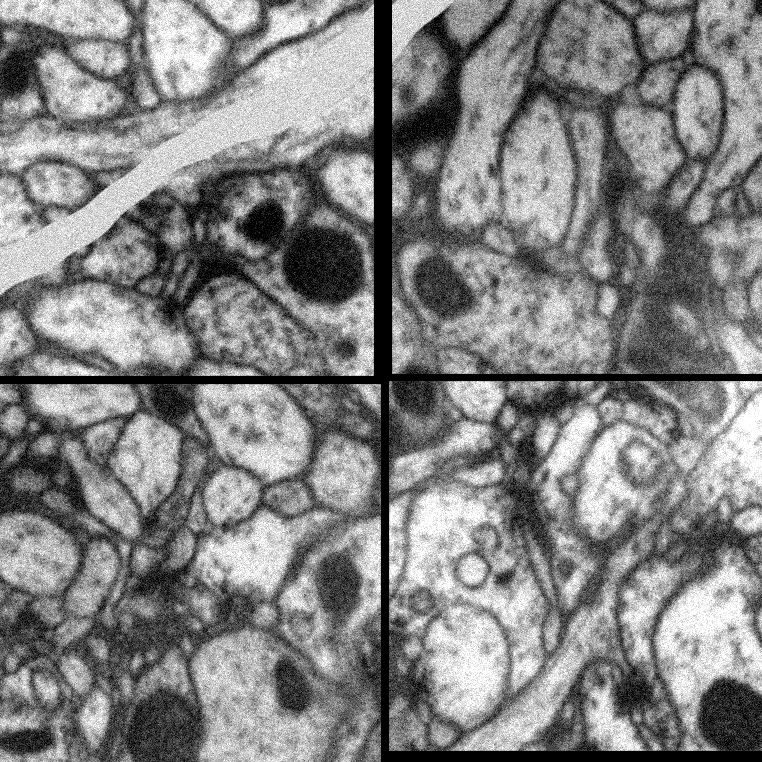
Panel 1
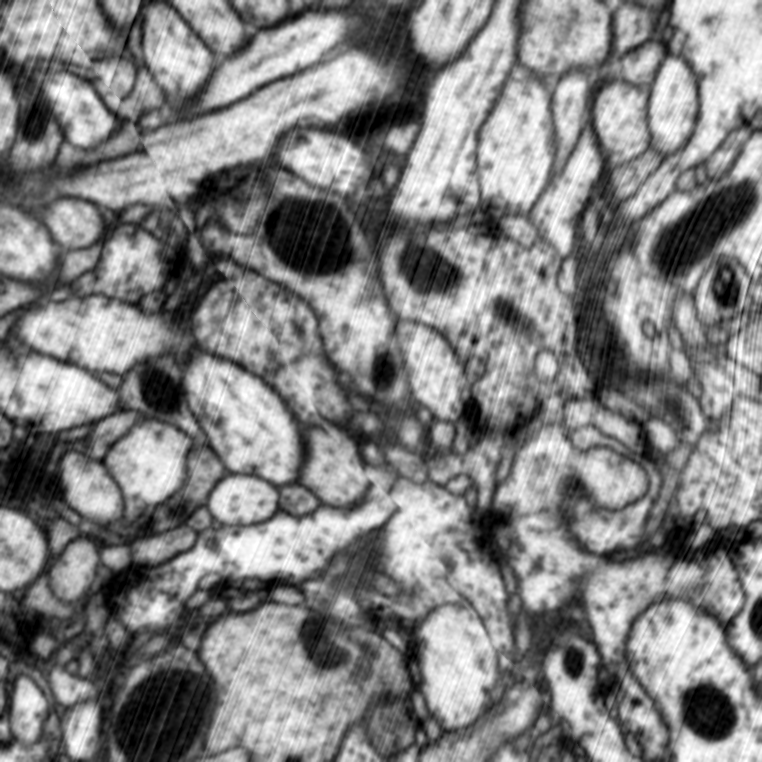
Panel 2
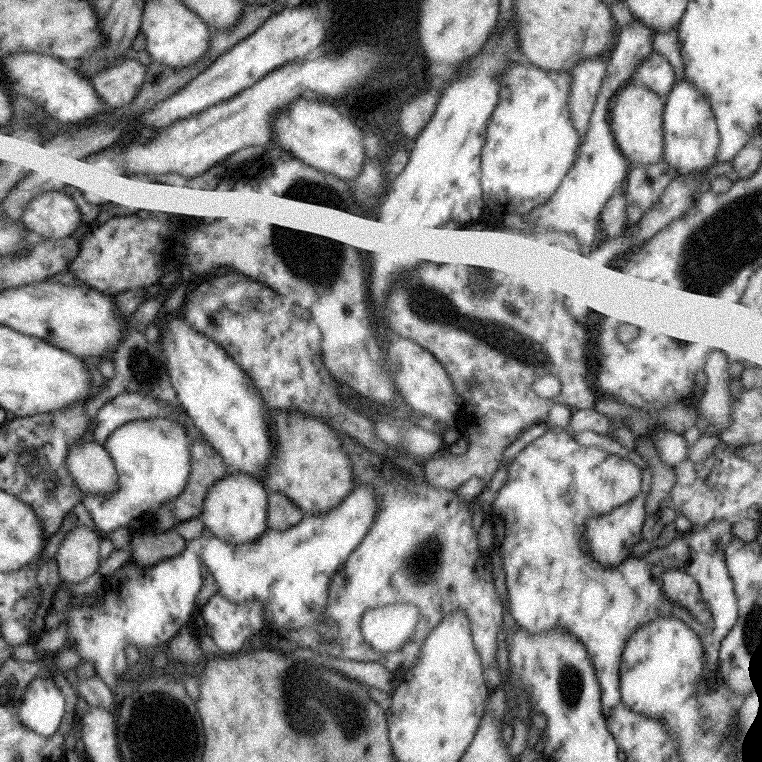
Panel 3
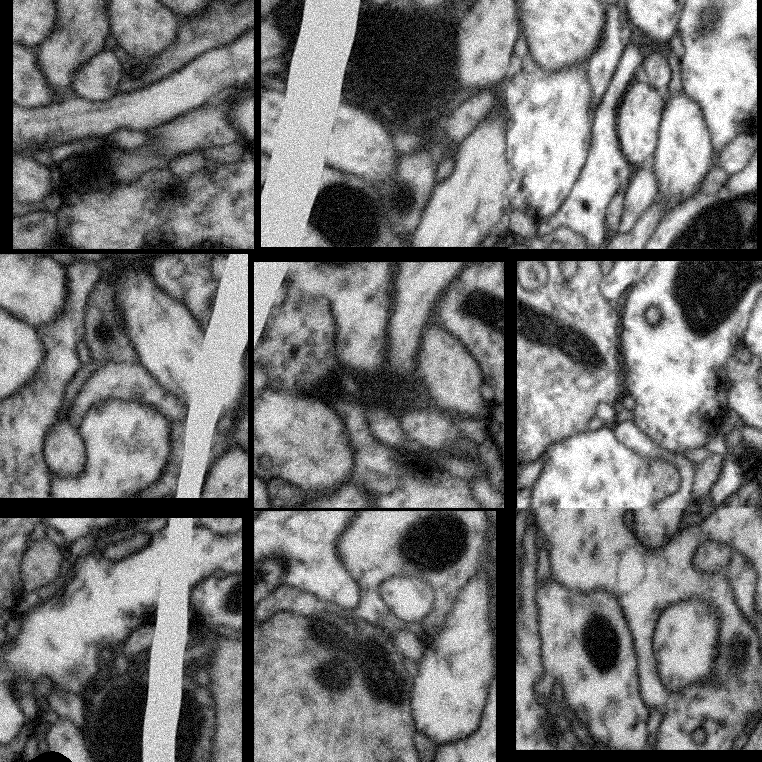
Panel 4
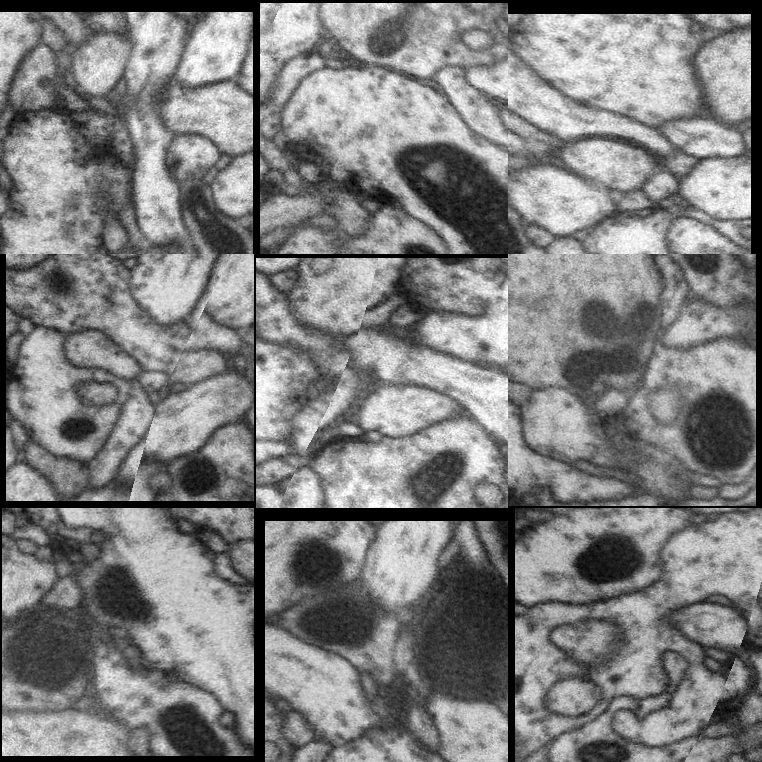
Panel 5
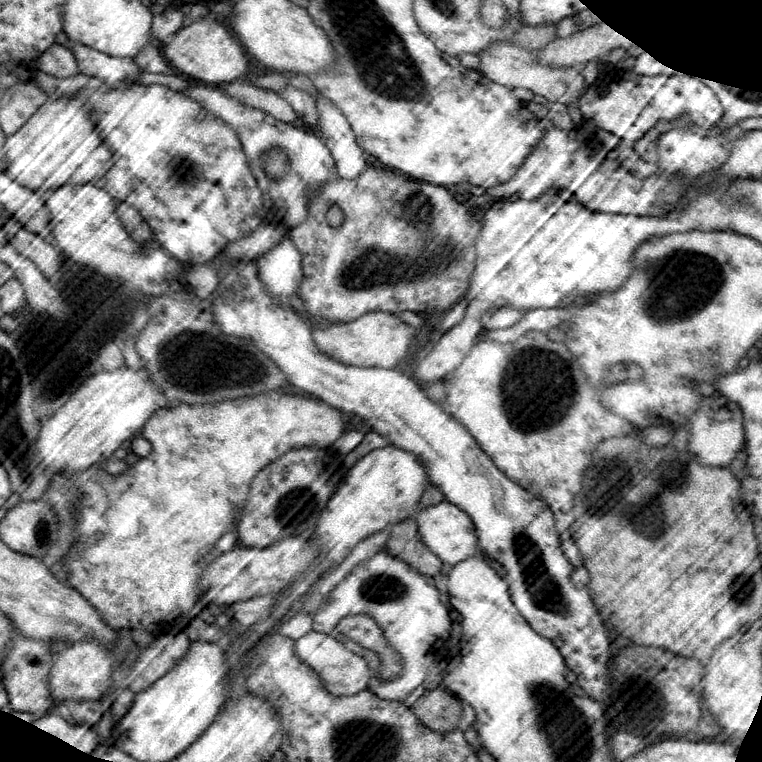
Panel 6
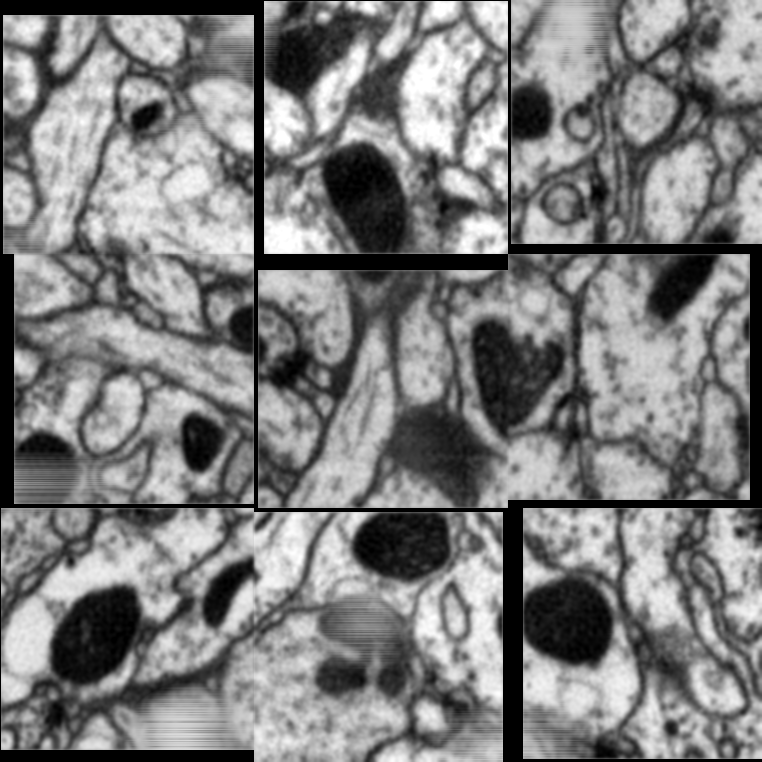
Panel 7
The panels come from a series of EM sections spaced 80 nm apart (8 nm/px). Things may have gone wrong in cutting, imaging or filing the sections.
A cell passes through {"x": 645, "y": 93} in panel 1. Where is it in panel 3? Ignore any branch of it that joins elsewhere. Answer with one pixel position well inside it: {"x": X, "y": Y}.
{"x": 657, "y": 75}

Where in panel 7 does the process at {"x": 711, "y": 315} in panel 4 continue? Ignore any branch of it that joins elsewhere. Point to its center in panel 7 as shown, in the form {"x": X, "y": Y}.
{"x": 646, "y": 324}

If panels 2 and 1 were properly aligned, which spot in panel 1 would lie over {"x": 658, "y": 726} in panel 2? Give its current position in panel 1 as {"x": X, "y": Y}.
{"x": 683, "y": 733}

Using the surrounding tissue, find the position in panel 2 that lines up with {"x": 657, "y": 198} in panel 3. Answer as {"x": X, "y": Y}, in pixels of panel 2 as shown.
{"x": 628, "y": 193}

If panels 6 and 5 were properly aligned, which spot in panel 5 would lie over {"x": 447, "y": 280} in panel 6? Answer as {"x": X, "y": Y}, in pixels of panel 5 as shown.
{"x": 341, "y": 471}

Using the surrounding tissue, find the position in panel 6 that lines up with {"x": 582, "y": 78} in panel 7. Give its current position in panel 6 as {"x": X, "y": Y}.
{"x": 156, "y": 105}

